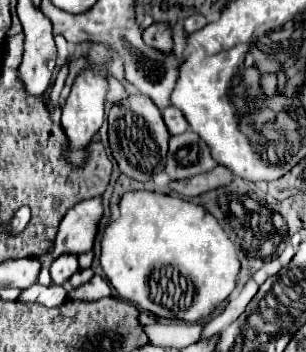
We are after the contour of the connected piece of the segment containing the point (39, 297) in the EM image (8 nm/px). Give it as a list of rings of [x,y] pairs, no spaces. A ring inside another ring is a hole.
[[[35,284],[27,290],[21,290],[17,302],[21,304],[41,304],[41,306],[47,306],[47,308],[55,308],[59,306],[61,302],[65,302],[65,296],[67,296],[67,290],[63,286],[41,286],[41,284]]]

